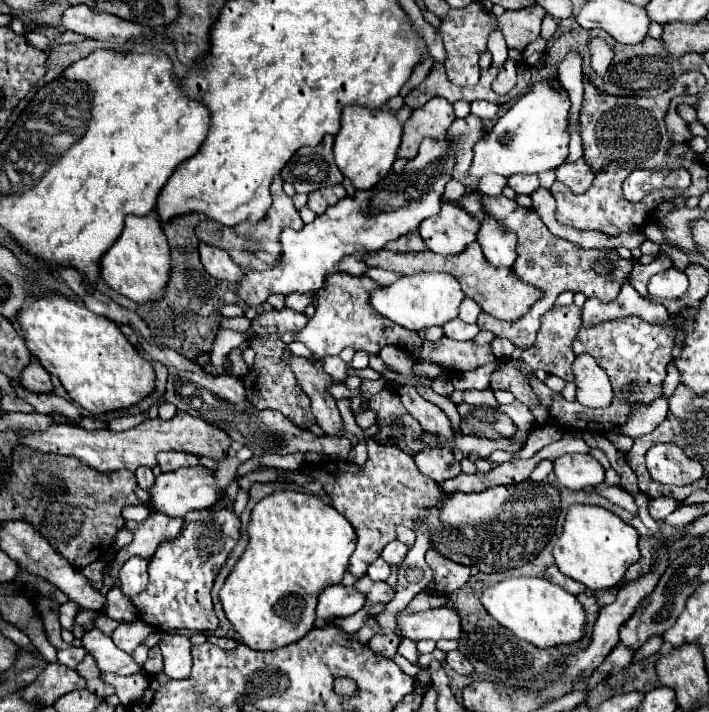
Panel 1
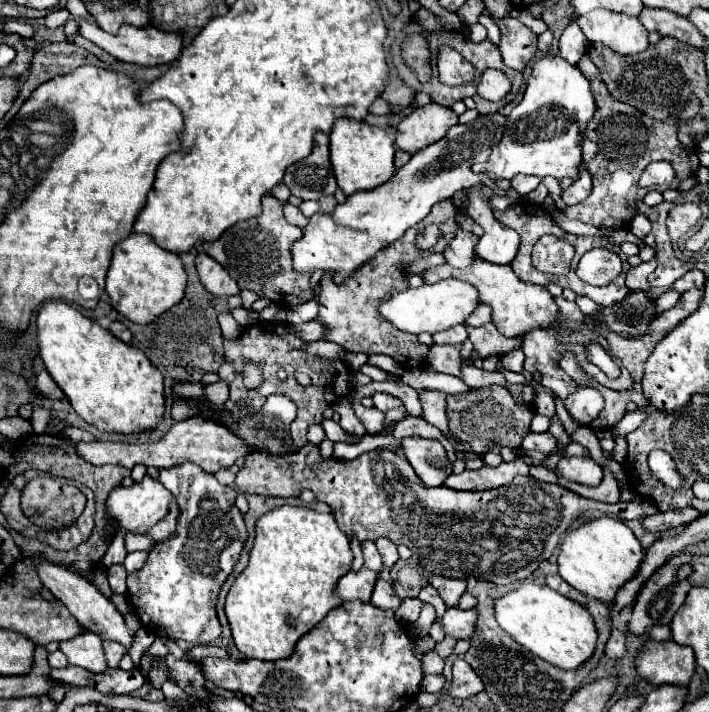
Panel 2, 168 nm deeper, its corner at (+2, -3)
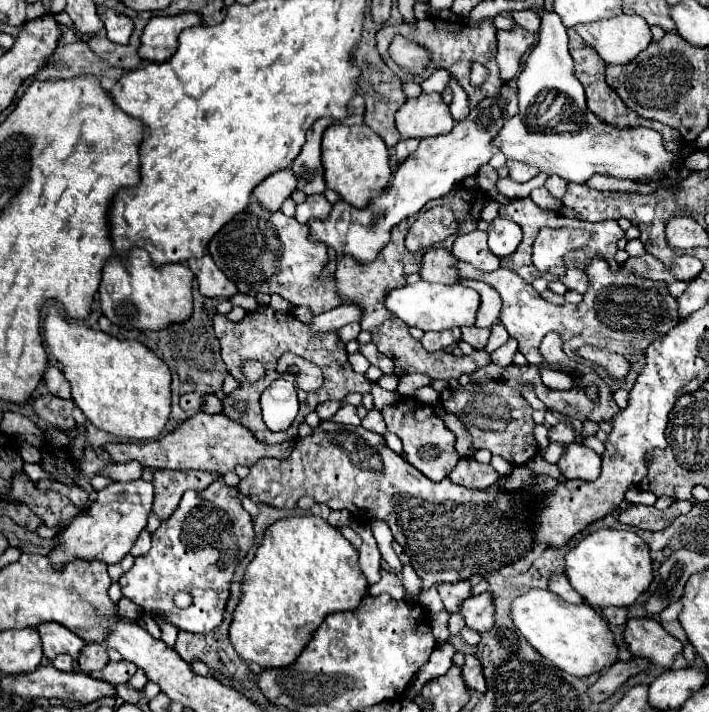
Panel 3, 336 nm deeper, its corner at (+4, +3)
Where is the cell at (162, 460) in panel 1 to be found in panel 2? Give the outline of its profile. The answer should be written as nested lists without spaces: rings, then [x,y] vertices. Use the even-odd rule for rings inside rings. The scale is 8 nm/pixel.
[[[181,464],[177,468],[165,470],[165,488],[175,496],[181,510],[177,530],[171,538],[153,544],[145,566],[127,576],[127,596],[147,632],[163,638],[167,636],[171,640],[185,640],[191,644],[209,644],[221,634],[221,624],[215,612],[219,590],[227,576],[233,572],[247,540],[243,514],[239,508],[235,508],[237,492],[231,486],[219,484],[213,474],[197,468],[197,464]]]

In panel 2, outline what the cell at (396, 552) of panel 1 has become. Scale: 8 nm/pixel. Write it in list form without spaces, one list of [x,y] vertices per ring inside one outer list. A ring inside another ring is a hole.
[[[377,538],[375,544],[377,544],[377,550],[379,550],[381,558],[383,558],[383,564],[385,564],[387,568],[393,568],[395,562],[399,560],[397,546],[395,546],[391,540],[387,540],[387,538]]]

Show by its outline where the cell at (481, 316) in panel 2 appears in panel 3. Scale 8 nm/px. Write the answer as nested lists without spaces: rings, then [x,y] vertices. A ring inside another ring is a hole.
[[[465,280],[465,286],[471,286],[481,296],[481,308],[477,310],[475,326],[479,326],[479,328],[493,326],[497,322],[497,318],[499,318],[499,312],[501,312],[499,294],[491,286],[487,286],[485,282],[477,282],[477,280]]]

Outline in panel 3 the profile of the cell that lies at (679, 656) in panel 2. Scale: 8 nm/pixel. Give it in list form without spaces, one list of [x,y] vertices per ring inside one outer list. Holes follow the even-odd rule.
[[[633,618],[623,630],[629,652],[635,658],[647,658],[655,666],[673,668],[675,656],[683,652],[683,644],[667,634],[663,626],[653,618]]]

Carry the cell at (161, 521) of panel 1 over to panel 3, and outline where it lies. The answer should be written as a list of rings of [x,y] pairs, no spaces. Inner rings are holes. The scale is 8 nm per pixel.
[[[157,470],[155,478],[153,478],[153,486],[155,486],[153,512],[157,514],[157,518],[161,522],[167,520],[177,510],[179,500],[187,488],[205,490],[215,478],[217,478],[217,474],[197,472],[197,470],[189,470],[189,472]]]

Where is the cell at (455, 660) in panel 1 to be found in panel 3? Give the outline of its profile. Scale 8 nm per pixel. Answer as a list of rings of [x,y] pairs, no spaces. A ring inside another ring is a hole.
[[[471,654],[465,656],[465,664],[461,668],[461,674],[463,674],[465,686],[469,690],[485,692],[485,678],[483,678],[483,672],[481,672],[481,664],[479,664],[479,660],[475,656],[471,656]]]

